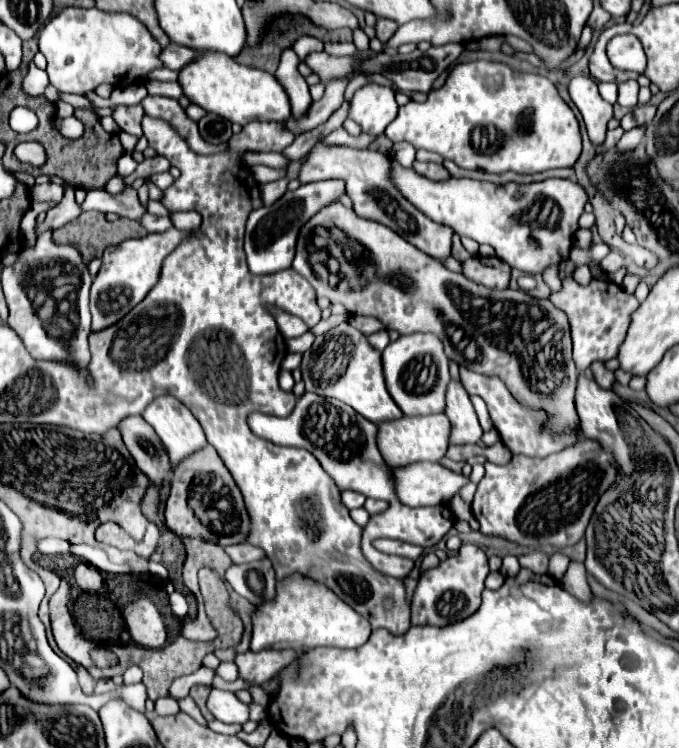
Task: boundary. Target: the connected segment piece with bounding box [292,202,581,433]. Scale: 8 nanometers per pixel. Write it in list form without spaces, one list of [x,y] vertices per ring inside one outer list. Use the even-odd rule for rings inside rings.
[[[332,202],[328,206],[324,206],[318,214],[314,214],[302,228],[300,228],[300,234],[298,234],[298,240],[300,240],[300,246],[296,250],[296,258],[292,262],[292,268],[302,274],[312,286],[316,286],[316,294],[322,296],[326,294],[332,302],[340,302],[344,304],[344,308],[350,312],[350,314],[362,314],[362,316],[374,316],[378,318],[386,330],[396,330],[400,334],[414,334],[414,332],[432,332],[436,334],[442,342],[444,342],[444,348],[446,348],[446,354],[456,360],[458,364],[474,370],[474,372],[480,372],[480,374],[488,374],[488,376],[500,376],[504,380],[504,384],[508,384],[508,390],[512,394],[516,394],[516,398],[522,402],[522,404],[528,404],[530,408],[544,408],[548,412],[552,412],[552,428],[566,428],[566,426],[572,426],[573,430],[580,433],[580,420],[575,408],[575,392],[578,379],[578,373],[576,365],[572,358],[572,340],[570,340],[570,324],[568,324],[568,318],[562,310],[558,310],[550,300],[536,300],[532,296],[528,296],[526,292],[522,290],[494,290],[494,288],[484,288],[482,284],[462,276],[462,274],[456,274],[456,272],[450,272],[446,266],[442,266],[438,260],[432,260],[428,258],[424,252],[420,252],[418,248],[414,248],[412,244],[408,244],[404,238],[400,238],[394,230],[388,230],[388,226],[380,224],[380,222],[374,222],[374,220],[366,220],[366,218],[360,218],[352,208],[346,208],[344,204],[340,202]],[[316,228],[340,228],[342,232],[346,232],[348,238],[356,240],[360,246],[364,246],[364,250],[370,254],[370,260],[372,260],[372,266],[370,268],[370,274],[368,278],[364,278],[364,282],[368,282],[364,288],[360,290],[338,290],[338,288],[330,288],[328,284],[324,284],[320,278],[314,276],[314,270],[308,262],[308,242],[310,238],[314,236],[312,232]],[[538,320],[550,320],[552,324],[560,326],[562,332],[564,332],[564,338],[562,338],[562,356],[564,356],[564,372],[566,373],[566,379],[556,388],[556,394],[540,394],[536,390],[532,390],[532,386],[528,384],[528,380],[524,380],[524,372],[522,372],[522,364],[524,364],[524,350],[528,348],[526,344],[530,342],[528,338],[532,336],[534,340],[534,324]]]

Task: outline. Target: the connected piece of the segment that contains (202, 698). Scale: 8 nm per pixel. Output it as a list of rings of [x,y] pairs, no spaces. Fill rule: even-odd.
[[[194,686],[194,688],[190,690],[190,696],[192,696],[194,702],[198,704],[198,708],[202,710],[204,718],[206,718],[206,720],[214,720],[214,716],[210,714],[210,710],[208,710],[208,706],[206,706],[208,694],[210,694],[210,688],[208,688],[208,686]]]

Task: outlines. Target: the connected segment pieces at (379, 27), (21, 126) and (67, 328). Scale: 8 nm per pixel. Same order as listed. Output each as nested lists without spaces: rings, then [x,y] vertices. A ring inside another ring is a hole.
[[[378,18],[378,22],[376,22],[376,38],[386,44],[388,38],[396,32],[396,28],[398,28],[398,24],[392,24],[392,20]]]
[[[14,108],[10,114],[10,128],[20,134],[28,134],[38,128],[38,118],[30,108]]]
[[[44,232],[38,236],[34,246],[24,248],[18,254],[18,260],[14,264],[2,266],[2,288],[4,296],[10,308],[8,322],[12,322],[12,330],[22,338],[26,350],[36,360],[50,360],[50,362],[64,362],[74,364],[76,368],[88,370],[90,364],[90,348],[88,348],[88,336],[90,336],[90,310],[88,310],[88,290],[92,284],[92,276],[88,272],[88,264],[82,260],[82,254],[76,246],[70,244],[56,244],[52,240],[50,232]],[[44,292],[58,292],[60,296],[54,296],[54,312],[44,314],[40,294]]]

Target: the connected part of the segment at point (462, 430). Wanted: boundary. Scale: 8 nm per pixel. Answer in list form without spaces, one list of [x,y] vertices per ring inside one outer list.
[[[450,380],[444,414],[452,424],[452,444],[478,444],[483,430],[478,424],[474,406],[460,380]]]

